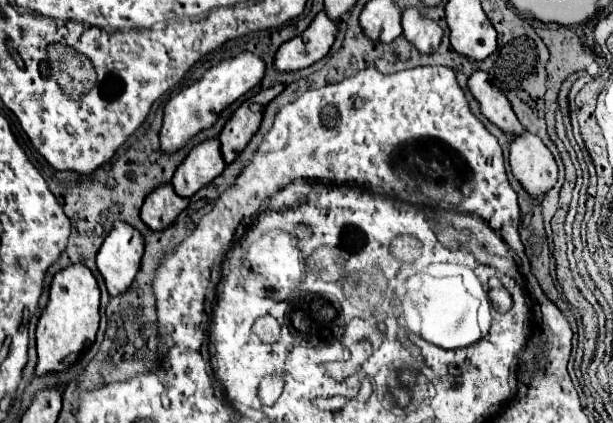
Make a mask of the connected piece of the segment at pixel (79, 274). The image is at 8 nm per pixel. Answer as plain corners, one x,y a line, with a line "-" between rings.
72,263
52,277
50,299
36,325
36,349
38,349
36,375
68,369
72,361
84,353
84,349
96,339
100,321
98,309
100,289
88,267
84,267
82,263

